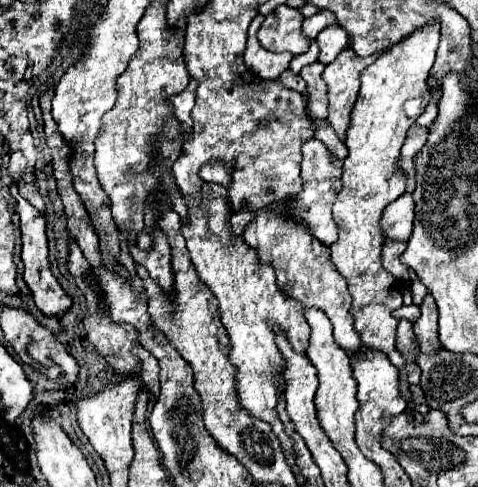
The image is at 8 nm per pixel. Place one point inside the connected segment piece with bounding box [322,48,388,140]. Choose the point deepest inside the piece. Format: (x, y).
(342, 77)

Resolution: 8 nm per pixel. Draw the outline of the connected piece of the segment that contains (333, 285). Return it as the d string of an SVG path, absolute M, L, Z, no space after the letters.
M258 210L256 220L248 226L242 234L244 242L256 250L260 264L272 264L276 270L278 286L286 298L292 298L304 306L304 310L318 308L322 310L332 326L334 326L334 340L336 344L348 354L358 356L362 350L362 340L358 338L352 326L350 310L350 292L346 290L346 282L334 274L334 266L330 262L330 250L320 240L316 240L304 226L290 222L286 216L272 216L266 210Z

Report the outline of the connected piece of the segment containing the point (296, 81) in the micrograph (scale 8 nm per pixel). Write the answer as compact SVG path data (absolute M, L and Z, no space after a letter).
M286 70L280 75L278 80L280 80L286 88L299 92L304 97L306 102L307 86L304 80L302 80L299 76L295 76L293 72Z

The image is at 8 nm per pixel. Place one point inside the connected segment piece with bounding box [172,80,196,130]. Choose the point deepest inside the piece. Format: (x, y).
(183, 103)

